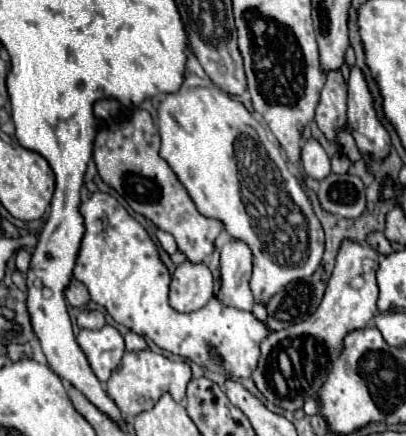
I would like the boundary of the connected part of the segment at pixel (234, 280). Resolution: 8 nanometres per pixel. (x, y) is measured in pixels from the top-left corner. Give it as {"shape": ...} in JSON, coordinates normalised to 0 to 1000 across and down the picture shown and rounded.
{"shape":[[[564,548],[544,571],[544,663],[534,672],[539,690],[599,713],[618,713],[623,677],[613,663],[623,617],[623,585],[608,557],[589,548]]]}

